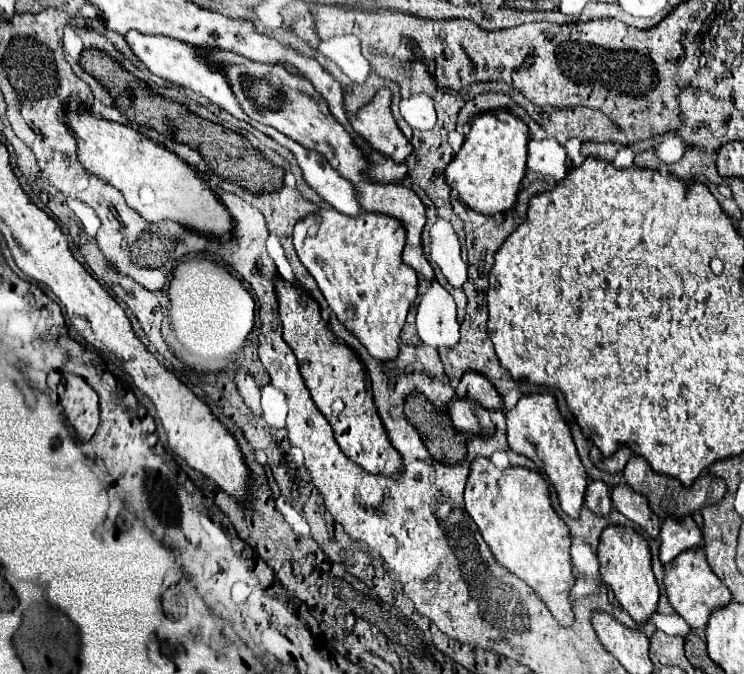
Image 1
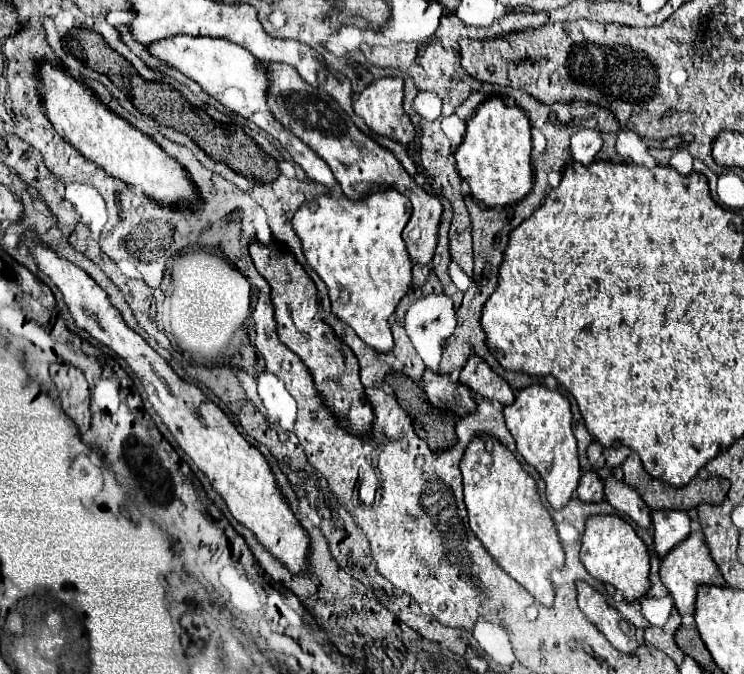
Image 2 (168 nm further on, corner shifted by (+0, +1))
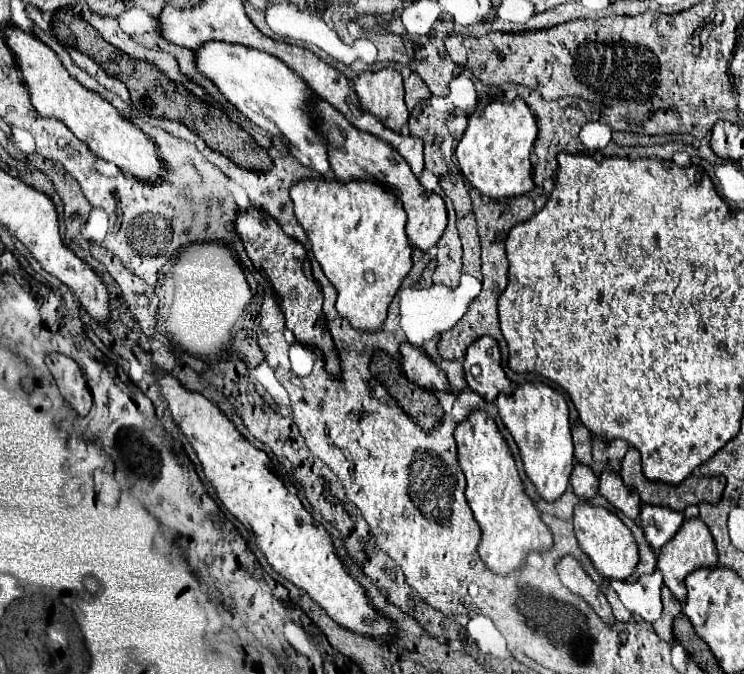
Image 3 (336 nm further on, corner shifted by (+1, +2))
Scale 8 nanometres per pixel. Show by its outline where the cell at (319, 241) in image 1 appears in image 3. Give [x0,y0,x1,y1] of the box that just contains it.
[290,181,412,333]

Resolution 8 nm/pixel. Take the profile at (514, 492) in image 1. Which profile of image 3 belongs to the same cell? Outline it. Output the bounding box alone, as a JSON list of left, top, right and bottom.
[454,411,554,573]

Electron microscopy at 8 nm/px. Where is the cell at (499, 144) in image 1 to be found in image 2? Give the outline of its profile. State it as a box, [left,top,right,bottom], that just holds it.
[455,96,531,206]

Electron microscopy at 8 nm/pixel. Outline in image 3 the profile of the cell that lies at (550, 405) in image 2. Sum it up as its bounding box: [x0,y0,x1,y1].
[496,381,574,503]

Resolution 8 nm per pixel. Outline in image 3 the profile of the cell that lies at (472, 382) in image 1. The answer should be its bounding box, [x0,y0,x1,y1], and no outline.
[464,337,512,401]

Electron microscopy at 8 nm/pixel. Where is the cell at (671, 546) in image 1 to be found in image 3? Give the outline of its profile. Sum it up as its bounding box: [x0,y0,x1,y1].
[640,505,684,553]

